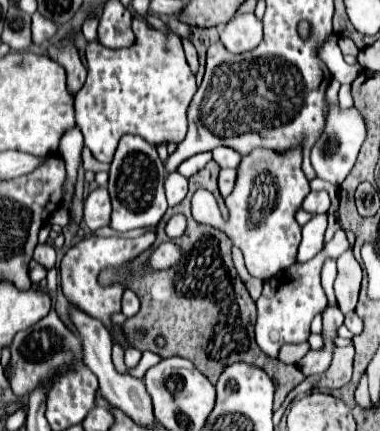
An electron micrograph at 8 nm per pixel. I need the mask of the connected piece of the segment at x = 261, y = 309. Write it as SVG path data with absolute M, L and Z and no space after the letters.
M337 230L333 240L327 242L325 250L319 256L315 256L313 260L305 264L293 264L293 268L285 270L283 276L277 278L277 284L275 280L267 282L265 292L257 300L257 324L255 324L255 340L267 356L277 358L281 346L285 344L307 342L311 320L315 318L315 314L319 314L327 306L327 296L321 286L321 268L325 260L329 258L337 260L345 250L349 250L347 236L343 230Z

